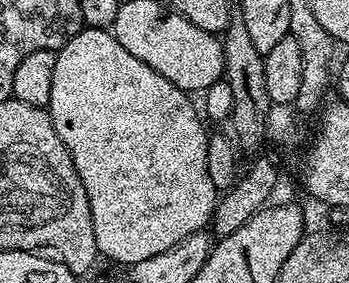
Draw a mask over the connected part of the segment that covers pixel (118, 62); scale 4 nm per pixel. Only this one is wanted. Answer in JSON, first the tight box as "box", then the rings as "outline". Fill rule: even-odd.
{"box":[46,27,218,265],"outline":[[[84,27],[56,52],[54,85],[46,110],[74,161],[74,169],[78,169],[78,177],[82,177],[90,201],[96,249],[103,258],[105,255],[125,265],[146,261],[146,257],[166,253],[178,241],[203,232],[203,227],[205,230],[211,224],[218,192],[206,170],[210,131],[204,128],[197,104],[195,107],[188,99],[162,73],[154,73],[150,65],[126,53],[111,30],[103,27]]]}

